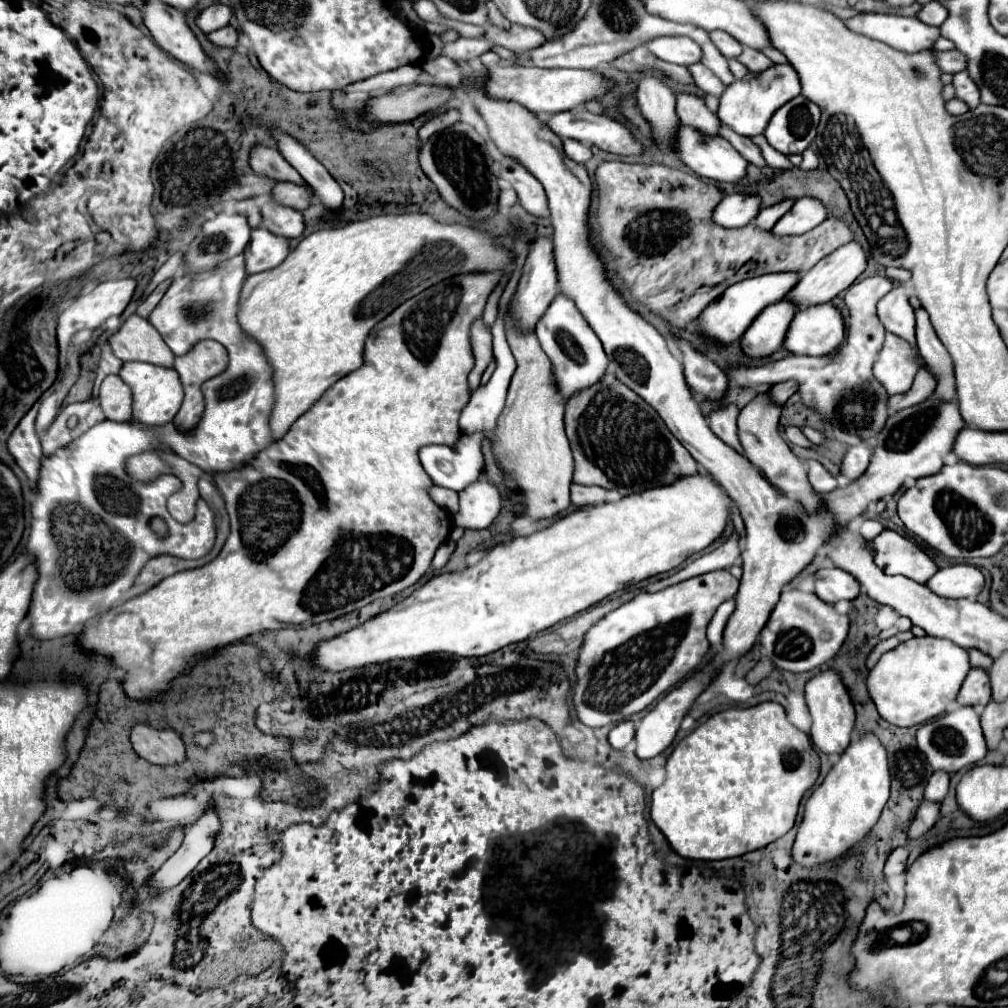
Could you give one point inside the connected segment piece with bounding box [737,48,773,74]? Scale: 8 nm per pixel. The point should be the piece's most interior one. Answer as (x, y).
(755, 60)

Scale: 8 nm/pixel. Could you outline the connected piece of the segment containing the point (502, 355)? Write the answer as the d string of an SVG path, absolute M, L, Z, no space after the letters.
M497 316L495 324L493 324L493 354L495 354L495 360L497 360L497 368L493 372L493 376L489 378L487 384L481 384L469 404L465 406L465 410L461 412L461 430L465 434L473 434L473 432L491 432L495 428L495 422L497 422L497 416L501 414L503 406L505 406L505 396L507 396L507 388L509 388L509 382L511 382L511 376L515 372L515 358L511 354L511 348L507 344L507 338L505 338L505 320L503 316Z

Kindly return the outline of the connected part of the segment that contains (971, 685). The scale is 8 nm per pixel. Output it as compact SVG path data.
M971 668L969 676L965 678L957 702L969 704L969 706L985 706L991 700L991 684L989 684L989 672L983 668Z

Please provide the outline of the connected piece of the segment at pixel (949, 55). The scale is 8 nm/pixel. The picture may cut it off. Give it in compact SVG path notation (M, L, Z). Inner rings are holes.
M947 50L947 52L933 52L933 58L941 72L961 72L965 70L965 58L957 50Z

